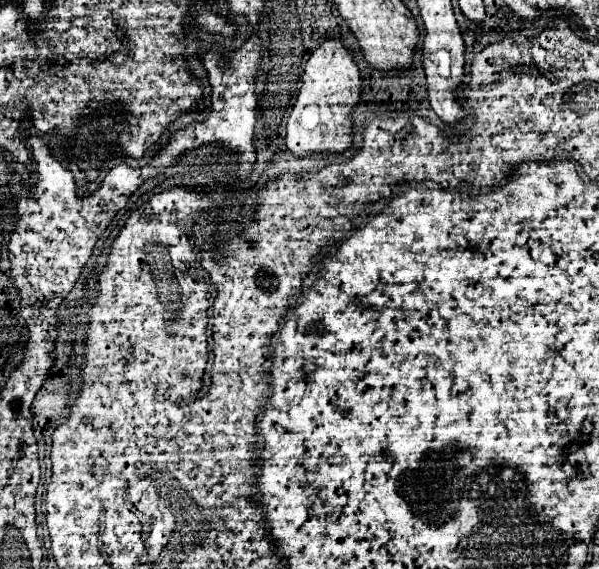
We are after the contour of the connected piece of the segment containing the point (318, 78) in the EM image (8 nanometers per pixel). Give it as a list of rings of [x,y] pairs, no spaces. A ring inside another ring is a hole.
[[[341,35],[327,37],[311,53],[301,83],[301,91],[287,119],[287,147],[295,153],[295,157],[305,157],[315,151],[345,151],[351,147],[351,111],[359,101],[361,77],[351,51],[343,45]]]

